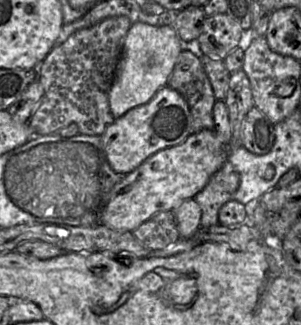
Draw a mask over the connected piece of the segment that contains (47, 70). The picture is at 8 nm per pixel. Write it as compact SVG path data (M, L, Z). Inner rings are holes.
M116 16L107 18L93 27L80 29L62 44L55 45L39 67L34 68L37 72L37 80L44 89L38 107L27 122L33 130L34 136L54 134L59 128L64 128L72 123L78 126L79 134L101 136L105 129L113 123L115 118L110 112L108 93L115 78L125 38L131 24L128 17Z

